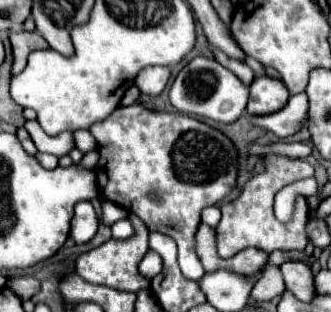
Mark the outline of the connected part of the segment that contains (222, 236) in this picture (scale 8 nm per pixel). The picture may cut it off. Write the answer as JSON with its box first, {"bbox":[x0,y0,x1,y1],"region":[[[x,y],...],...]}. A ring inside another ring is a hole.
{"bbox":[215,153,313,257],"region":[[[267,153],[263,159],[265,159],[265,171],[251,177],[245,183],[245,187],[237,199],[221,205],[223,217],[215,229],[217,231],[217,253],[221,257],[233,257],[235,253],[239,253],[241,249],[247,249],[247,247],[255,247],[255,249],[261,249],[265,253],[271,253],[275,249],[279,249],[279,251],[303,251],[307,245],[307,235],[305,235],[305,223],[309,217],[307,201],[303,197],[299,197],[295,201],[293,219],[283,223],[273,213],[273,197],[285,185],[291,185],[303,177],[311,177],[313,167],[305,159],[291,159],[291,157],[275,155],[275,153]]]}

